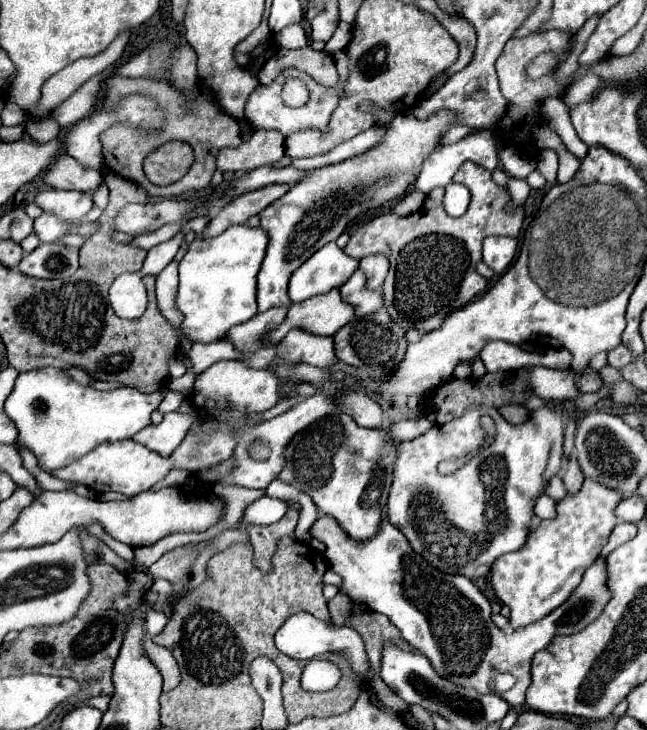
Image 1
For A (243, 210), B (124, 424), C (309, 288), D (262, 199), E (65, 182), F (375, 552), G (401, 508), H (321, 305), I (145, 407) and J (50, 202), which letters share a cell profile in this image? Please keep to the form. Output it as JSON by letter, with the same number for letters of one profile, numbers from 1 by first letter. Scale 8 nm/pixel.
{"A":1,"B":2,"C":3,"D":1,"E":4,"F":5,"G":6,"H":7,"I":2,"J":8}

